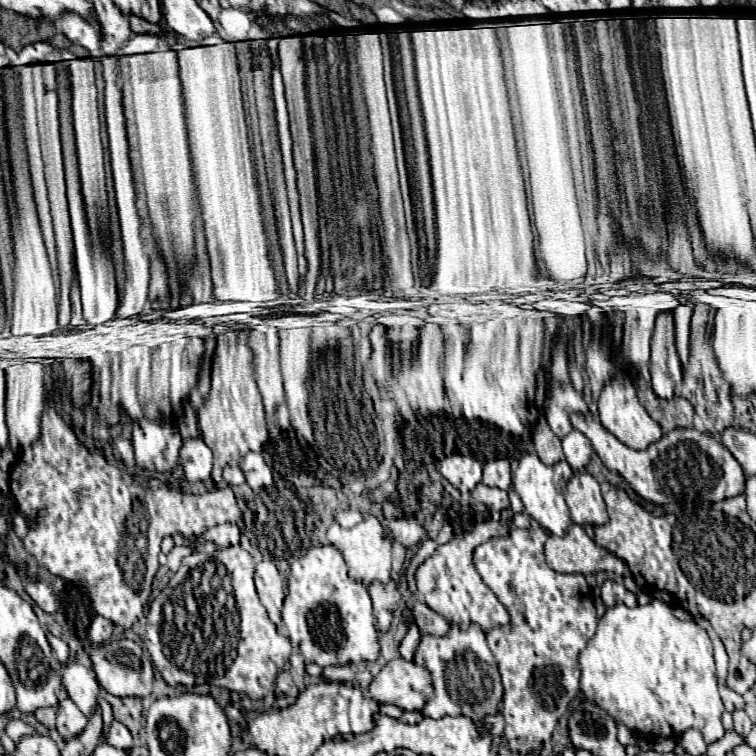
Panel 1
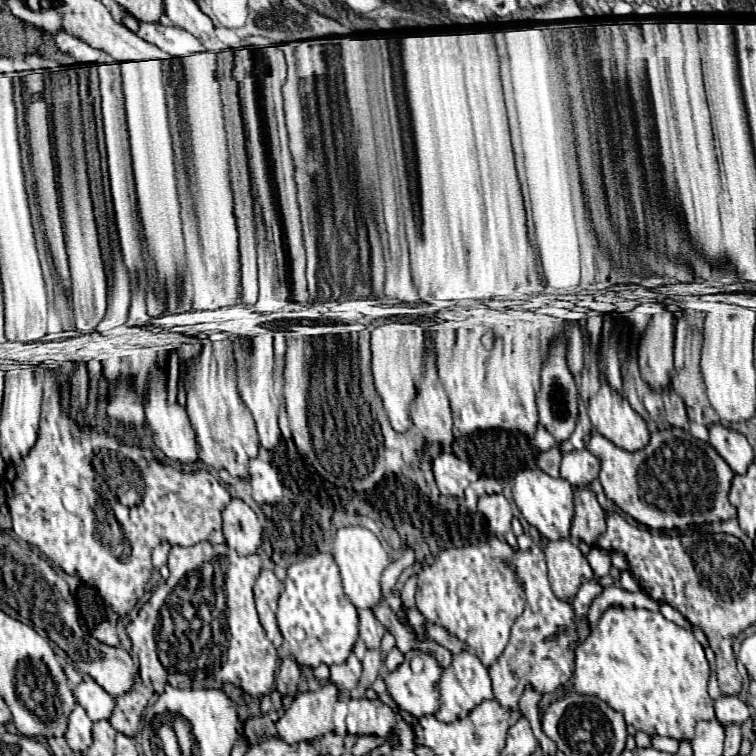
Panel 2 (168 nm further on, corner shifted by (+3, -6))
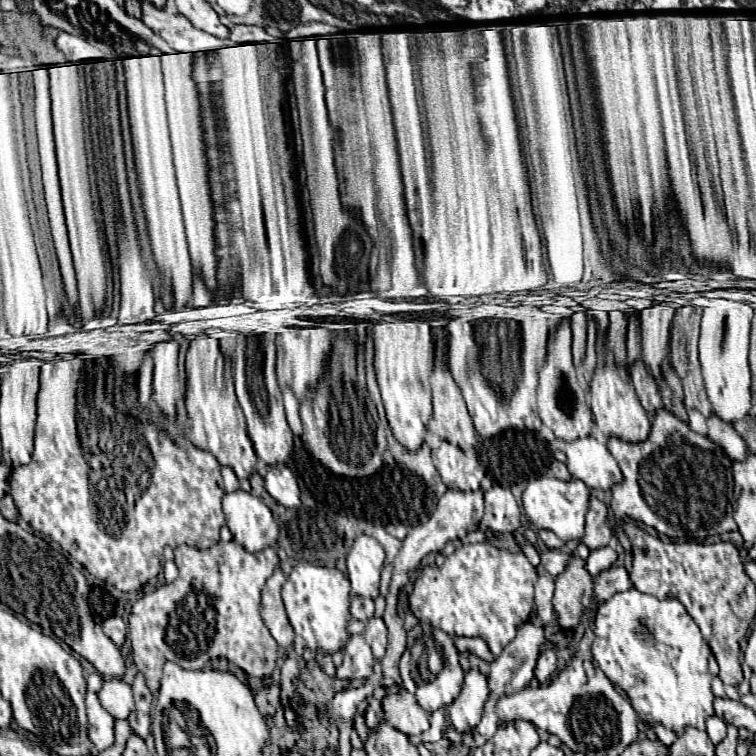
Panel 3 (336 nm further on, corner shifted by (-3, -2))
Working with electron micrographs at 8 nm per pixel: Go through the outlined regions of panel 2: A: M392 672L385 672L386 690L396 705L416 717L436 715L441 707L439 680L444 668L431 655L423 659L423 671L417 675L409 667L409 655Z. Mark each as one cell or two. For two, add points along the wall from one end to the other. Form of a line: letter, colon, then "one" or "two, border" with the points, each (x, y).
A: one

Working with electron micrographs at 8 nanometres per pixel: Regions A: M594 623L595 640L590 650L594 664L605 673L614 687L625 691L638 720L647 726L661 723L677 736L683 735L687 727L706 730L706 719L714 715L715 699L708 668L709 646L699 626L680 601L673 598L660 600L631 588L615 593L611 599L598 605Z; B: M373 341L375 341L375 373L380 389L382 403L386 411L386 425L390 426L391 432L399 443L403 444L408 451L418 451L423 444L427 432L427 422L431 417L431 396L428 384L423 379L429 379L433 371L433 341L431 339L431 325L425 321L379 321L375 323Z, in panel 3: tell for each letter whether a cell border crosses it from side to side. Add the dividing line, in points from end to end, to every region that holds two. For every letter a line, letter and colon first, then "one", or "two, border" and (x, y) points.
A: one
B: one

